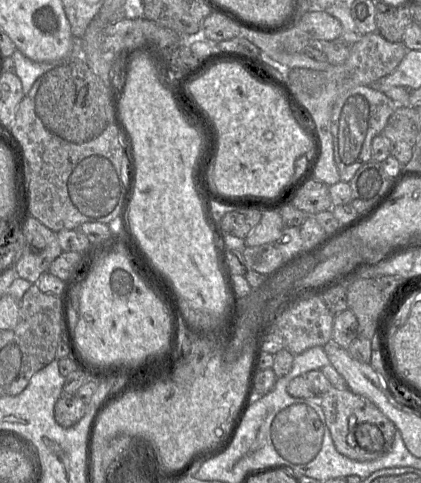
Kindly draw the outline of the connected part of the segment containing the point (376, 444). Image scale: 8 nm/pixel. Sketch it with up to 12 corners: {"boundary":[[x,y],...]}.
{"boundary":[[332,386],[320,405],[335,448],[390,452],[396,427],[370,400]]}

